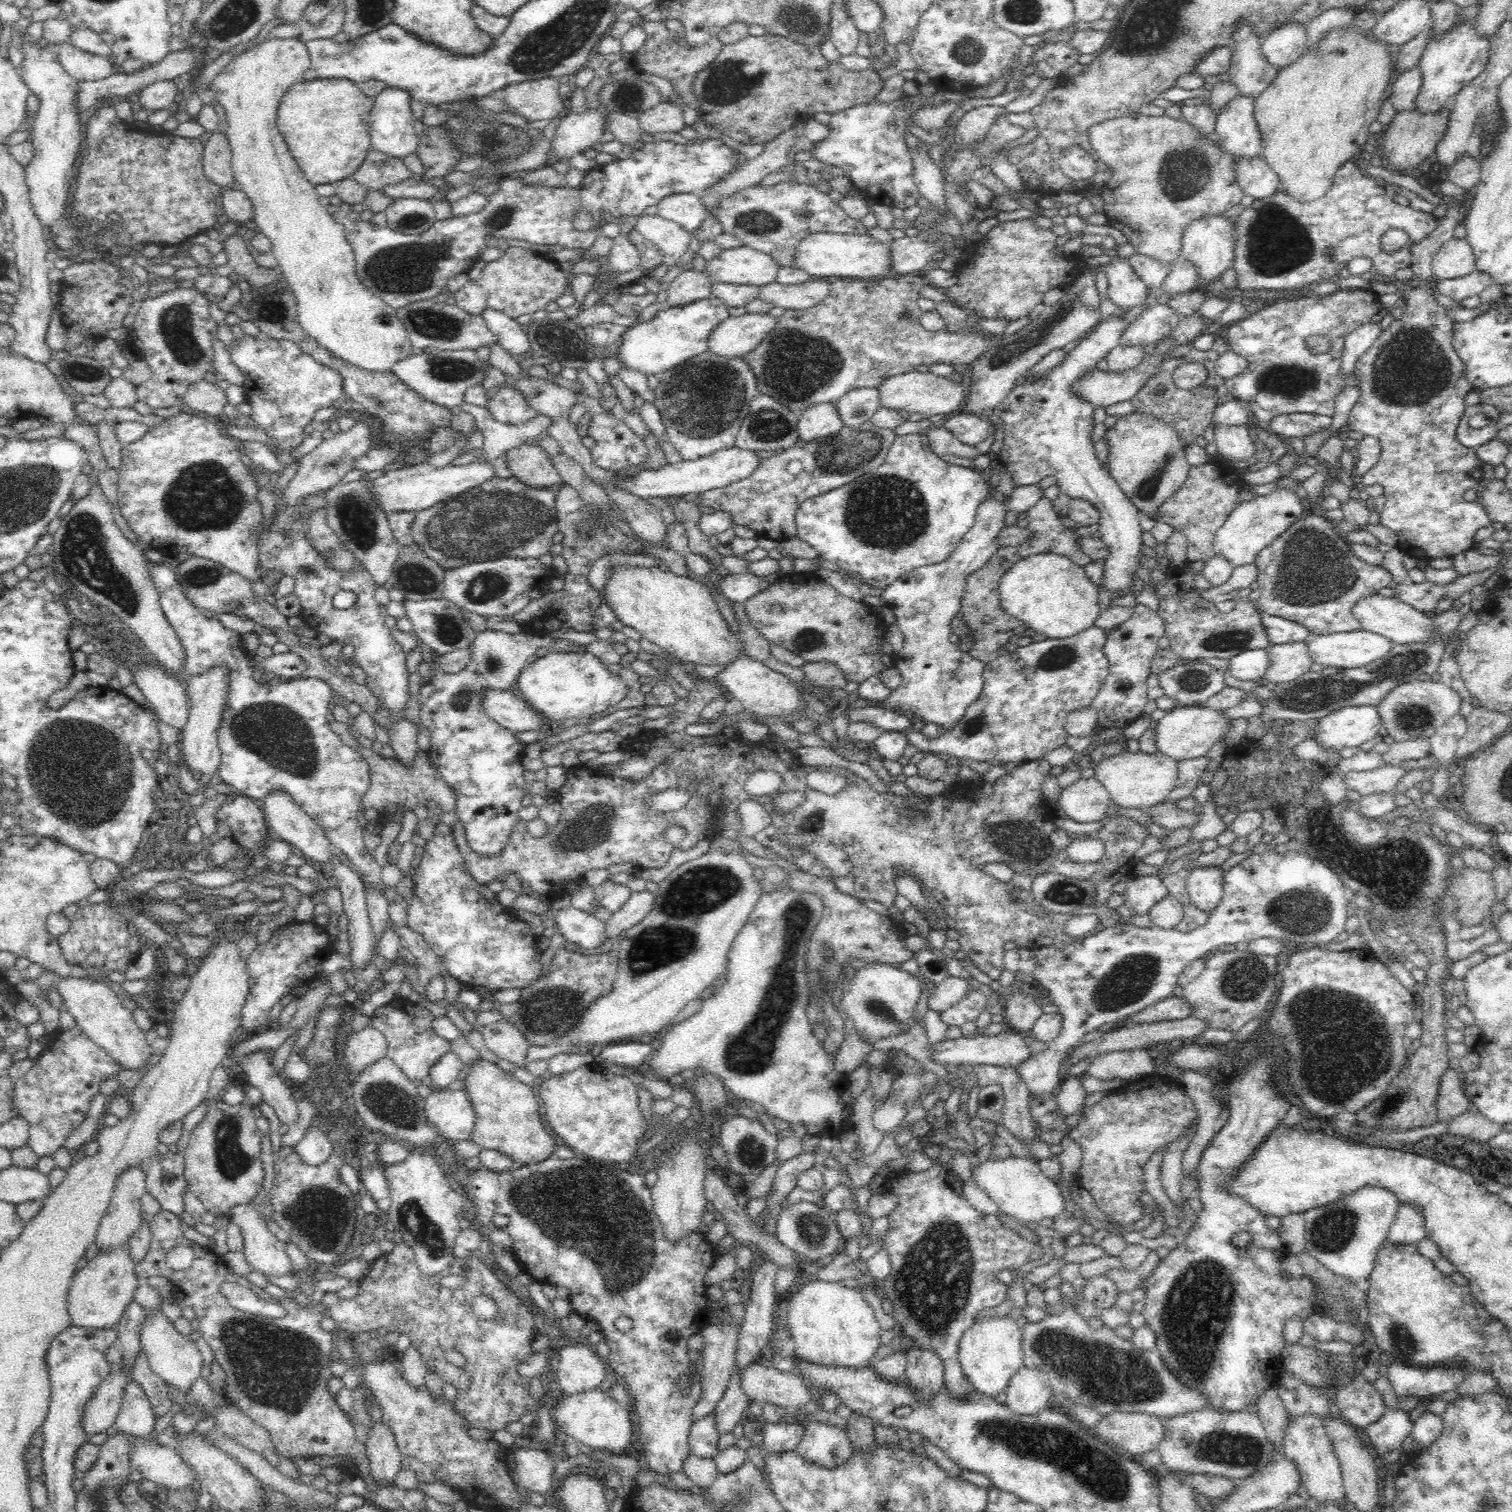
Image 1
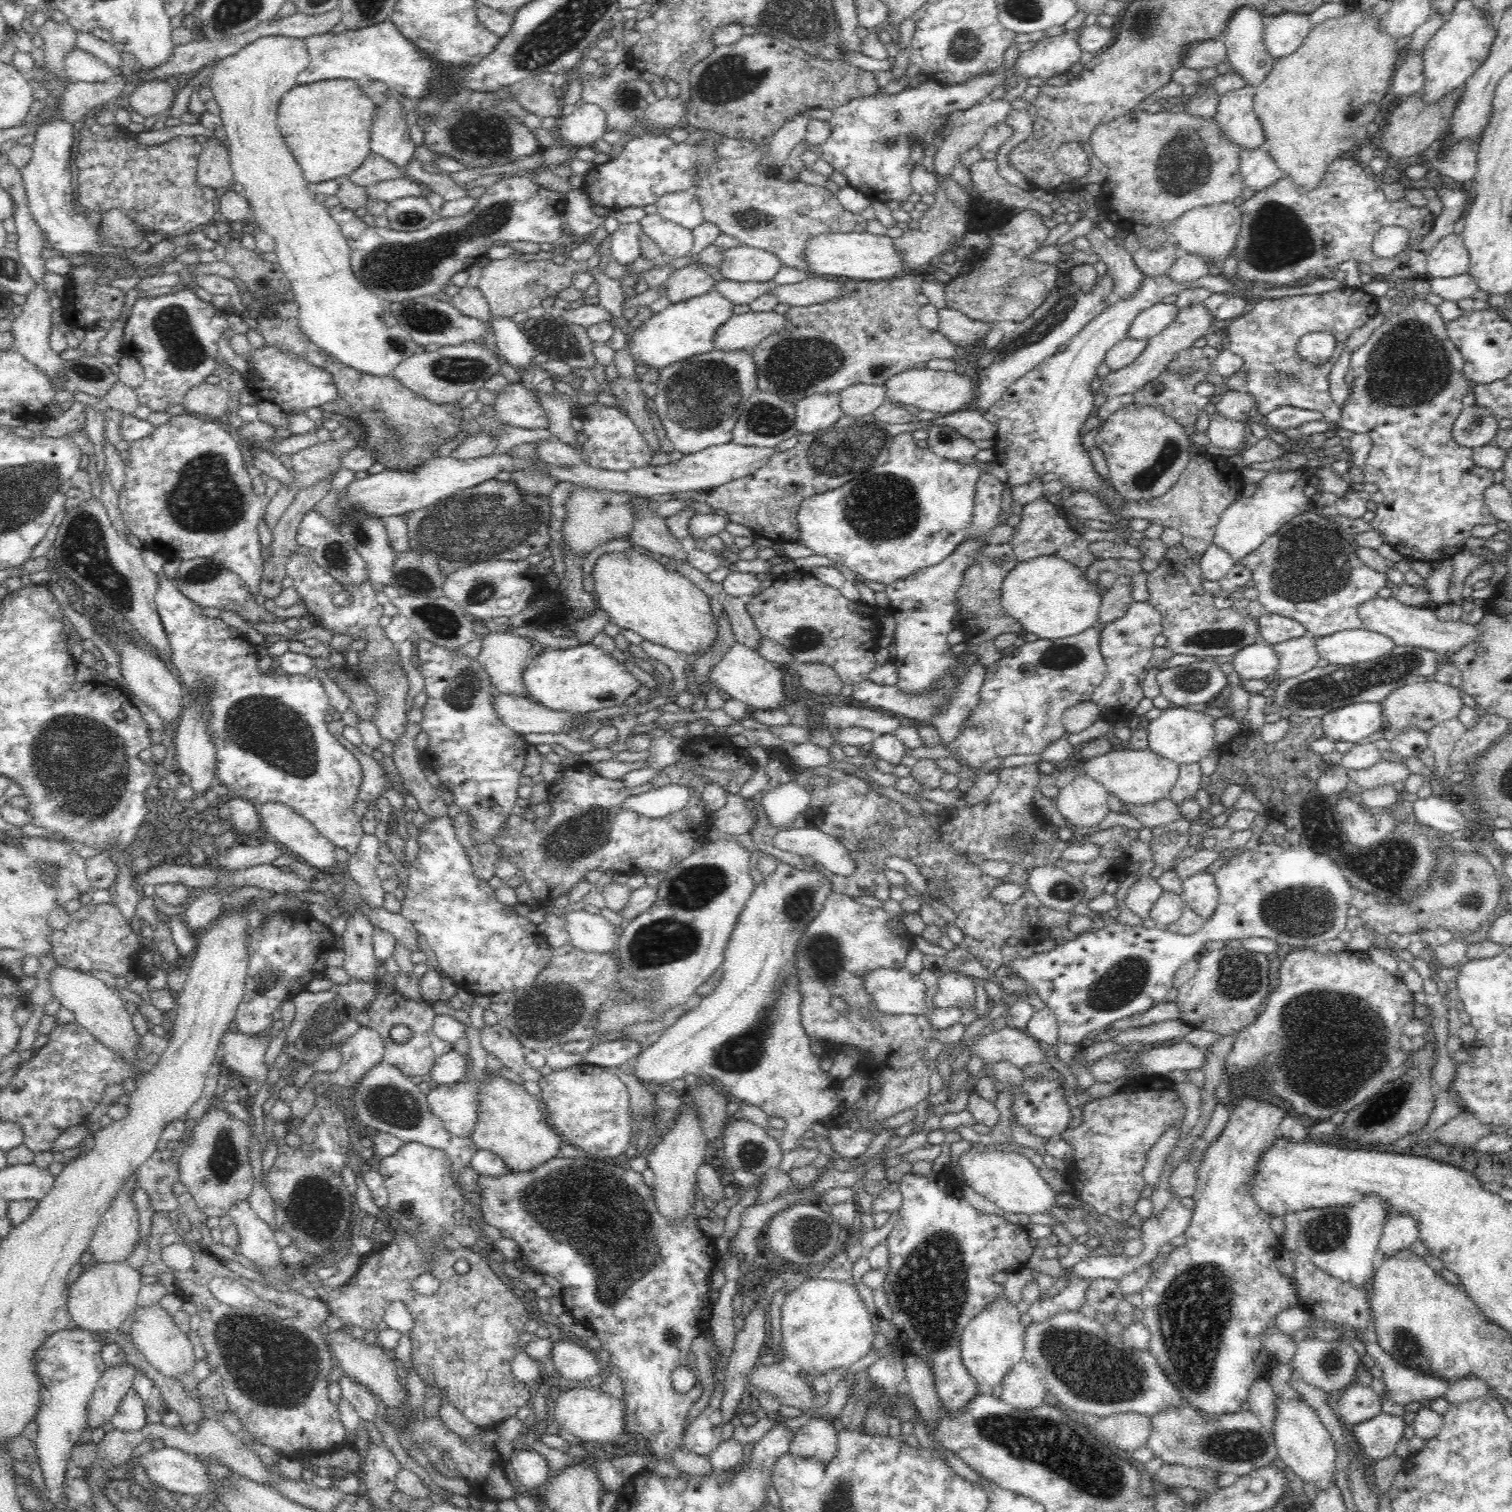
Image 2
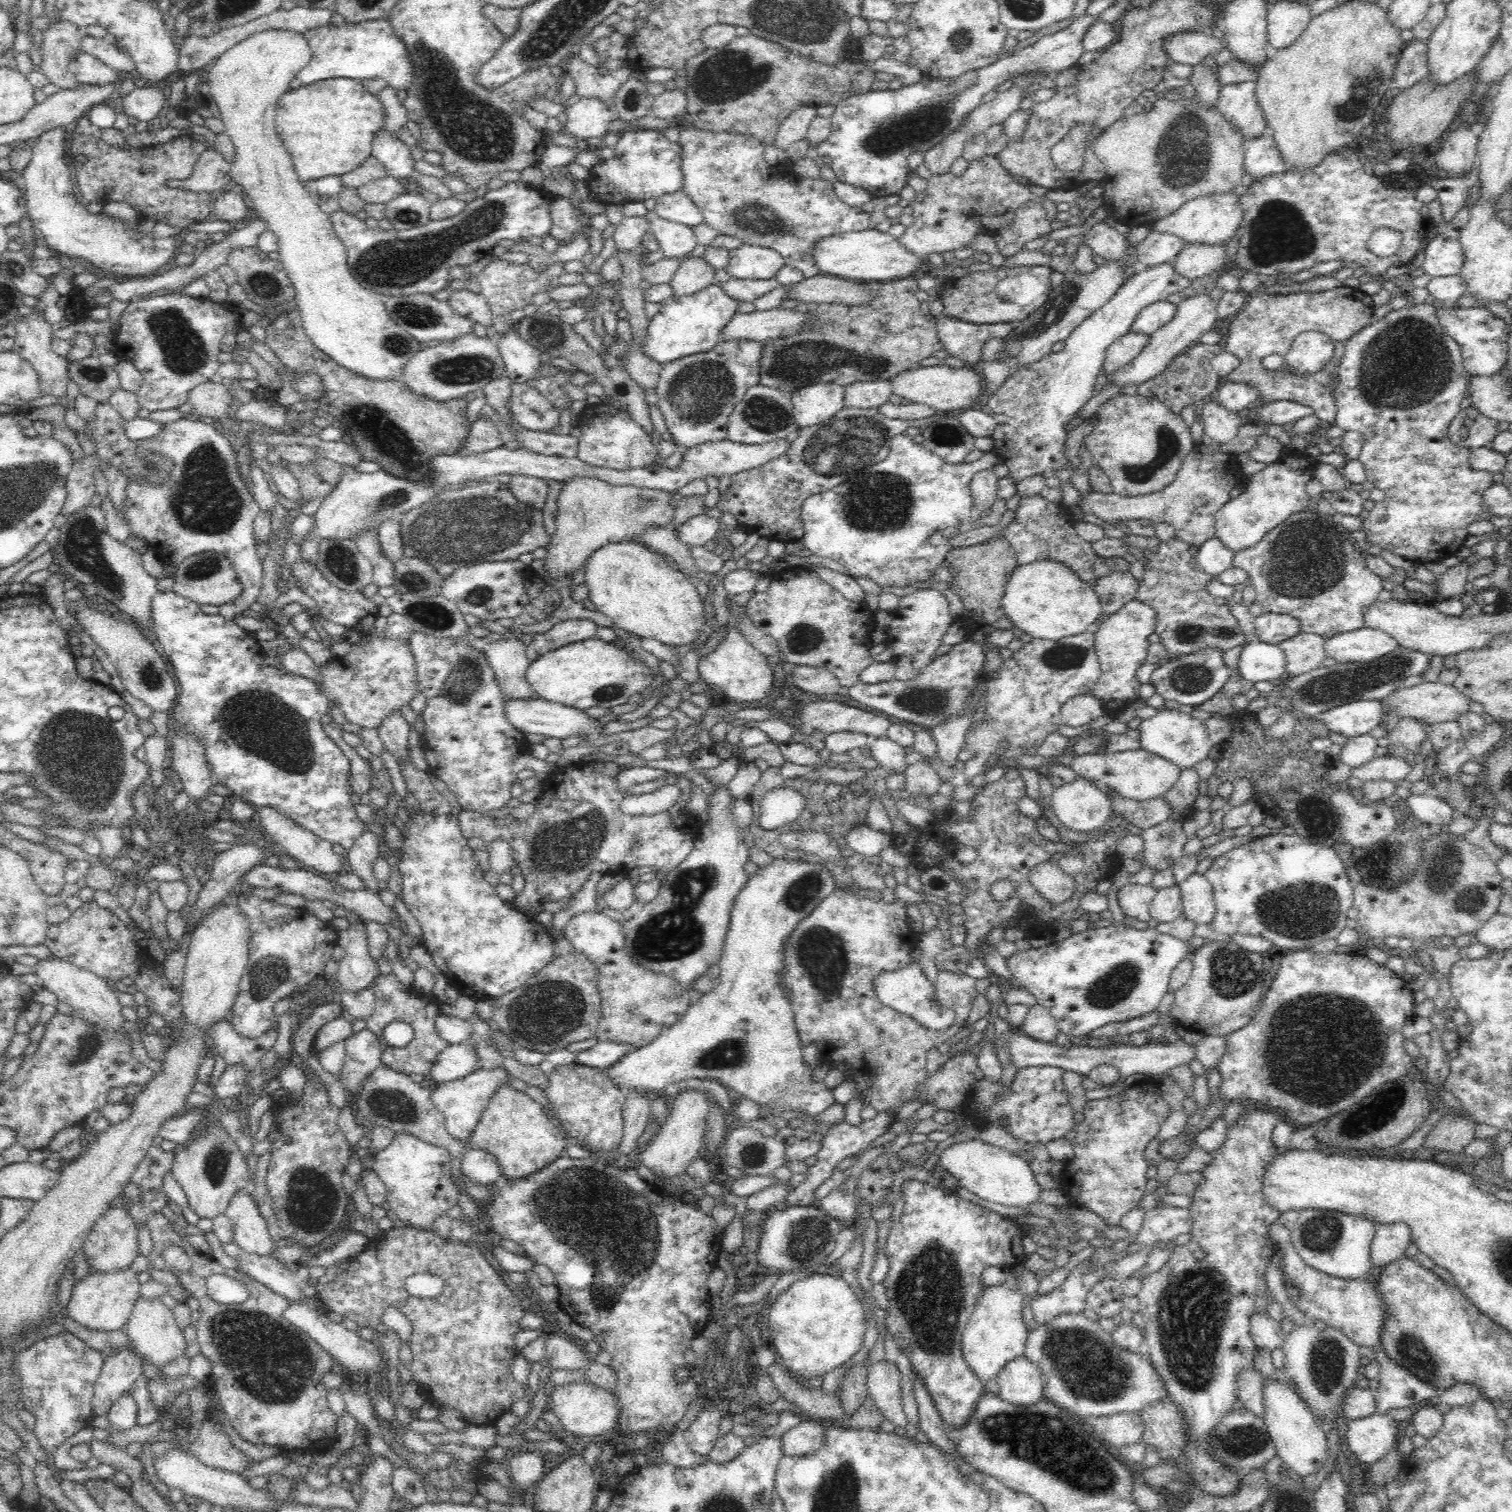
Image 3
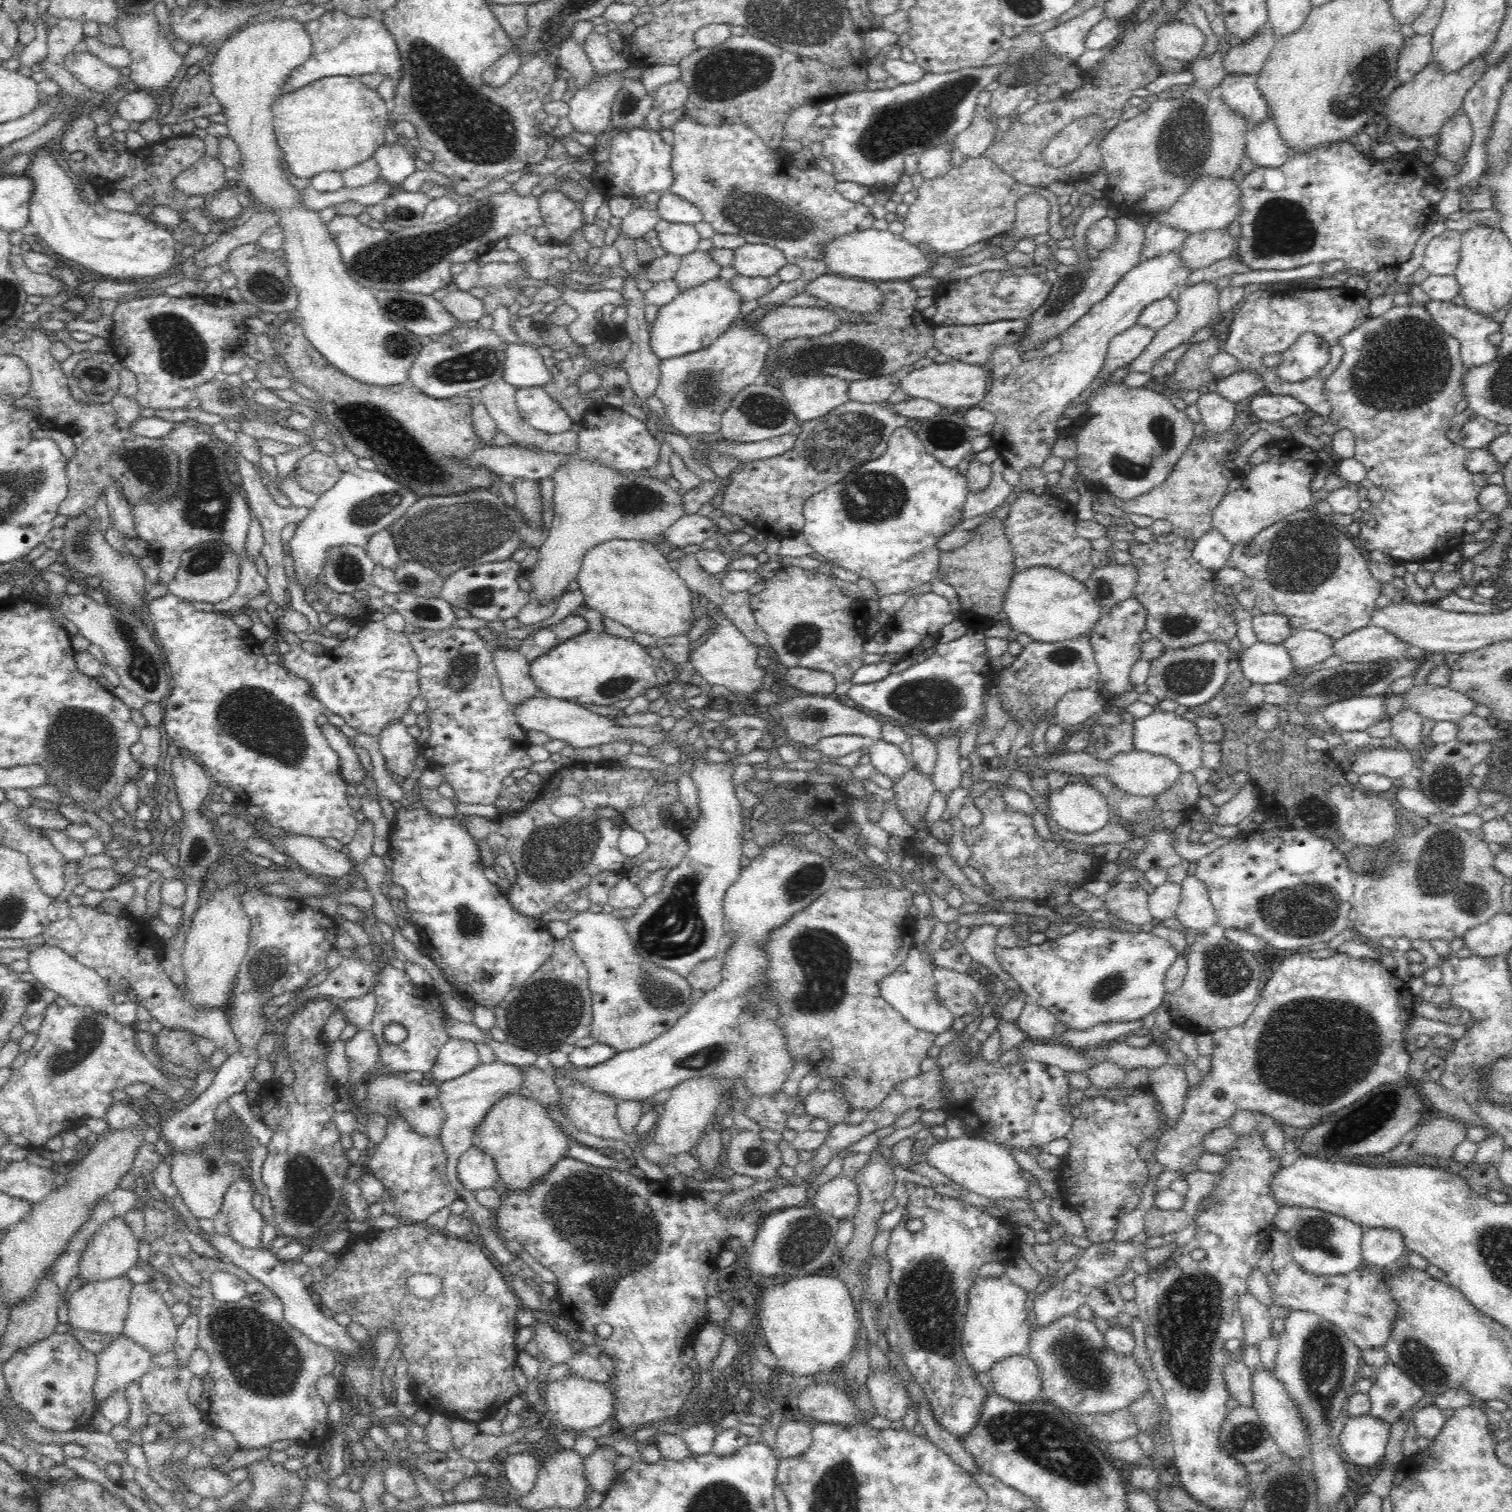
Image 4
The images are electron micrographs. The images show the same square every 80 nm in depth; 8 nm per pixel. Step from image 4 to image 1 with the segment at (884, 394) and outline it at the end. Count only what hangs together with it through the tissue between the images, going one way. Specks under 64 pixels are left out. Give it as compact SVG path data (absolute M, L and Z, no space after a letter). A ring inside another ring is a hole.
M859 388L847 392L834 406L844 427L858 432L880 408L877 388Z

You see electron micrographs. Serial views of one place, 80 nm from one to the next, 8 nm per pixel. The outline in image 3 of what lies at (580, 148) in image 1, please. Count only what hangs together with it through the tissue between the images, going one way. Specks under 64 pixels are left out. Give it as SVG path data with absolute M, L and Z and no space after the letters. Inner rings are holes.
M577 97L567 106L567 120L562 132L574 137L579 145L586 145L589 139L601 138L607 134L608 124L614 116L600 99Z

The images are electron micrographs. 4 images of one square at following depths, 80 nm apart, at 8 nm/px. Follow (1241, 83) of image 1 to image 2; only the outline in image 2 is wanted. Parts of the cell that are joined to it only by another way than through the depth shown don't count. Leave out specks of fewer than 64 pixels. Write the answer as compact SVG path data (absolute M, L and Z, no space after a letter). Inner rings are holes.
M1240 8L1230 24L1228 30L1223 35L1226 49L1228 50L1228 63L1233 72L1239 74L1244 81L1244 87L1254 87L1257 89L1264 79L1270 76L1272 68L1274 68L1275 61L1268 55L1263 39L1263 16L1259 14L1258 10L1254 8Z

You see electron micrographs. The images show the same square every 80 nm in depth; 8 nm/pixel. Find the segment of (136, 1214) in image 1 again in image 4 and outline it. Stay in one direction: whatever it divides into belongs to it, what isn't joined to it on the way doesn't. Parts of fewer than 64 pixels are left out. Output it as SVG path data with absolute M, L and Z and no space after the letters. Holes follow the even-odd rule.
M123 1216L110 1218L94 1232L92 1238L86 1243L86 1248L79 1260L78 1269L81 1281L84 1283L90 1280L106 1280L126 1274L136 1265L136 1260L139 1258L138 1243L139 1239L132 1233L132 1228L127 1225Z

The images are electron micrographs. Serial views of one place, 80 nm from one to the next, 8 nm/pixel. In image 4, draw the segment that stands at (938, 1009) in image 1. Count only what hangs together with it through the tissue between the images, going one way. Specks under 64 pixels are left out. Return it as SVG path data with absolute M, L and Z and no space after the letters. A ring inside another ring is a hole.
M934 967L933 978L937 985L936 998L954 1019L971 1014L977 1004L979 984L972 976Z

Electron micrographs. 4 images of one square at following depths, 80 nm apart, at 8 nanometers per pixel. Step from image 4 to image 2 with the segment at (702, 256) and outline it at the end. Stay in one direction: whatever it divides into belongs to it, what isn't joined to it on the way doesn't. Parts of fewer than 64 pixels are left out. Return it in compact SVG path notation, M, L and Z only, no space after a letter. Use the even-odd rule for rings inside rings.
M698 263L673 271L666 283L666 295L670 304L681 303L702 296L715 289L716 279L702 270Z

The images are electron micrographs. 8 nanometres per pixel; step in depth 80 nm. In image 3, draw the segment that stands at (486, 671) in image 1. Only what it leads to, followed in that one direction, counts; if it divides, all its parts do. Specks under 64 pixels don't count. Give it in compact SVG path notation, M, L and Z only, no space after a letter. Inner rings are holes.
M501 638L490 642L483 653L503 698L533 698L525 677L531 663L525 643L519 638Z

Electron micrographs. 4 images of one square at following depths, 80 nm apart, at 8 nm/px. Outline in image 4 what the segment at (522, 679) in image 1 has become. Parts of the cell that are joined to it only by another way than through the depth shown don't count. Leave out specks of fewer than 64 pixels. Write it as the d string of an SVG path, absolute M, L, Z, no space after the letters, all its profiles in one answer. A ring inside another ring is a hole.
M590 631L564 641L539 656L529 664L529 675L541 696L572 701L582 706L612 706L620 700L636 698L666 680L674 680L676 667L669 659L658 661L648 655L637 641Z

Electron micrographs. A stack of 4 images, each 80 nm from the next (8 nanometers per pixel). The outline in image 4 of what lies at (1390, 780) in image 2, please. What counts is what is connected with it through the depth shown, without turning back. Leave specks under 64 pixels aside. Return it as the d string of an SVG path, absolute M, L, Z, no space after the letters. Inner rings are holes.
M1373 748L1368 754L1360 756L1351 764L1351 771L1358 776L1374 774L1394 780L1406 776L1415 766L1408 750L1392 748Z

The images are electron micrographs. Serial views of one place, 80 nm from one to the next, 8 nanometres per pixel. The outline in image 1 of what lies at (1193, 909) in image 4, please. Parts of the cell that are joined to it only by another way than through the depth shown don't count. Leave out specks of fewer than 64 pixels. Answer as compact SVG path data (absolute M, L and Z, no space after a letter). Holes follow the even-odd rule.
M1194 866L1185 873L1185 883L1192 904L1207 914L1218 906L1224 896L1226 870L1222 866Z

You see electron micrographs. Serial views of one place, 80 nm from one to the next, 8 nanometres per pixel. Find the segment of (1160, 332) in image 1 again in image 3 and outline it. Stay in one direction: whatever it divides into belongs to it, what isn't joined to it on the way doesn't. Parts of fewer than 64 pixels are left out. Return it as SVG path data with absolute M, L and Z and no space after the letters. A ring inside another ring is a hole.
M1160 301L1144 308L1132 323L1134 333L1150 336L1166 326L1176 314L1177 305L1168 301Z

